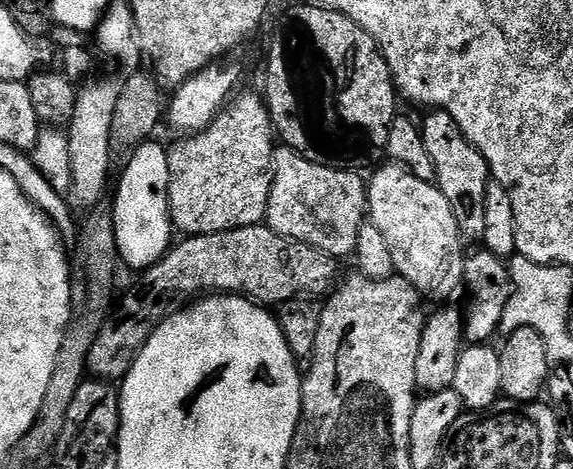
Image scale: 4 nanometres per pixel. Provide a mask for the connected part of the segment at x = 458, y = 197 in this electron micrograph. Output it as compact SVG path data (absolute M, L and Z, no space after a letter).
M430 111L420 121L424 147L428 147L428 156L432 158L434 181L444 199L448 199L448 207L452 207L452 215L456 215L458 230L467 242L481 242L484 235L484 195L490 184L490 168L480 155L480 151L456 127L456 119L444 111Z

